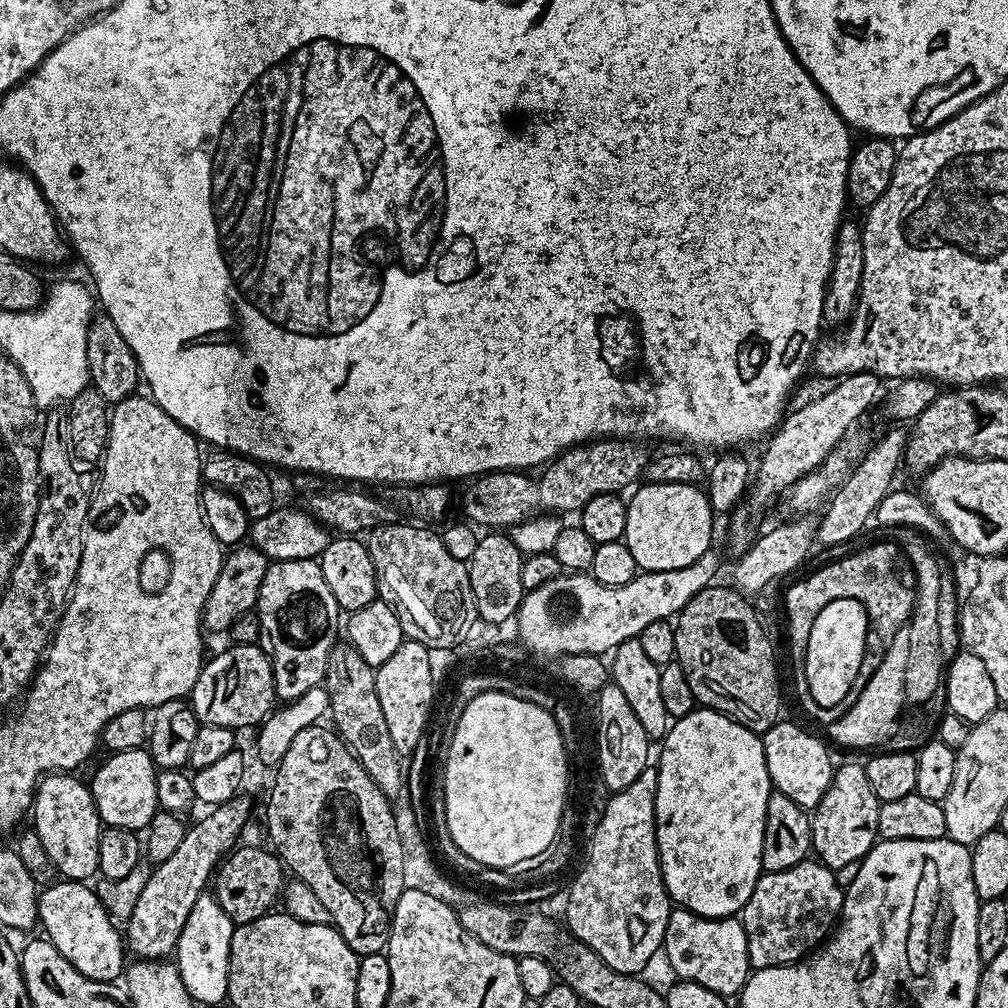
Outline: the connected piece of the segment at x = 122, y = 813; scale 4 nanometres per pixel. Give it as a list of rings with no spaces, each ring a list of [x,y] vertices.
[[[144,748],[114,752],[90,779],[92,800],[101,821],[110,828],[147,829],[158,811],[156,802],[157,766]]]

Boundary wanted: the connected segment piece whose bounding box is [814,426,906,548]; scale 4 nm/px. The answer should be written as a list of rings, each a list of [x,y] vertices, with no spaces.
[[[892,426],[888,433],[873,446],[867,449],[863,458],[857,463],[851,475],[840,489],[837,489],[827,501],[822,515],[814,528],[814,540],[817,545],[825,544],[832,548],[835,544],[844,544],[847,540],[852,540],[864,527],[875,517],[880,503],[889,492],[893,491],[892,479],[896,476],[896,471],[902,468],[902,457],[906,443],[906,432],[900,426]]]

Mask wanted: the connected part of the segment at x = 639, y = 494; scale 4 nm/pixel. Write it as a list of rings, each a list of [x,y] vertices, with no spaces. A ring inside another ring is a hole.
[[[644,482],[632,493],[632,500],[627,501],[628,517],[622,539],[630,554],[634,554],[637,569],[678,570],[690,566],[703,552],[709,551],[714,513],[707,495],[697,485]]]

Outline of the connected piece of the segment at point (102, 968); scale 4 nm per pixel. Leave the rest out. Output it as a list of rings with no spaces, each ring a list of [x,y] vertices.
[[[63,878],[49,884],[39,893],[38,924],[40,928],[44,927],[43,935],[58,950],[58,954],[62,954],[62,958],[66,958],[66,962],[70,962],[70,966],[74,966],[74,970],[86,974],[86,978],[94,978],[98,982],[110,984],[119,981],[125,975],[125,937],[122,935],[121,929],[120,932],[116,929],[118,927],[117,921],[108,915],[103,903],[96,896],[95,887],[78,880]]]

